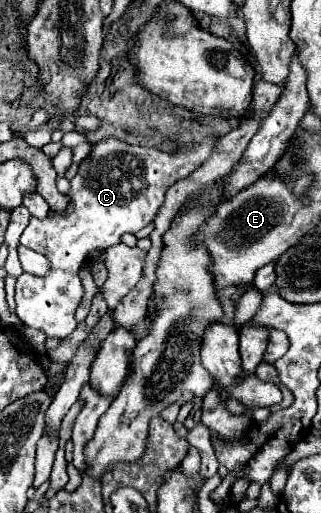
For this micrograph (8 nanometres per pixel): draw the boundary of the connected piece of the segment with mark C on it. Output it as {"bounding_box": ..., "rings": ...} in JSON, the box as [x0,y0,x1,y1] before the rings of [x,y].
{"bounding_box":[17,133,219,337],"rings":[[[211,133],[199,143],[177,147],[177,151],[129,145],[119,139],[97,143],[93,153],[79,165],[77,175],[71,179],[69,197],[75,203],[75,209],[71,213],[57,213],[45,221],[31,217],[21,235],[21,245],[49,257],[51,271],[45,277],[23,273],[17,279],[17,317],[25,325],[41,329],[47,337],[67,337],[73,333],[77,325],[75,311],[83,297],[83,285],[77,273],[81,263],[89,257],[89,251],[107,249],[119,243],[123,233],[137,233],[145,225],[153,223],[165,201],[167,189],[201,167],[201,163],[217,149],[217,141],[219,137]]]}

